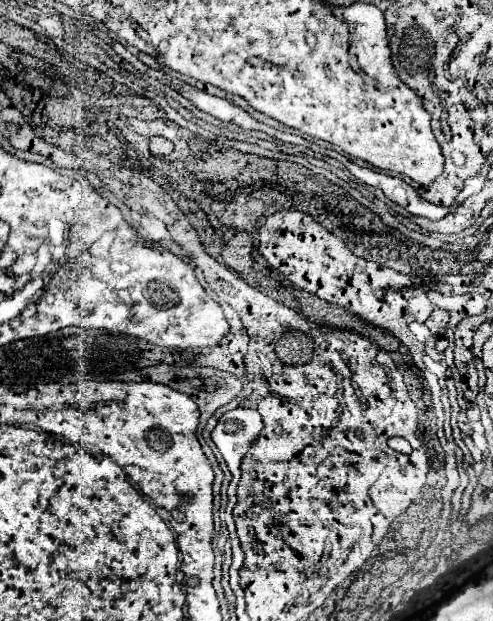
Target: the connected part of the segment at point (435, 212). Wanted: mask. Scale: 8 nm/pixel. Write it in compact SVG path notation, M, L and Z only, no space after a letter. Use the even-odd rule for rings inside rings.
M338 154L340 162L356 176L360 178L362 182L370 184L370 186L376 186L380 188L392 202L400 204L402 208L406 208L410 214L414 216L422 216L422 218L430 218L430 220L440 220L444 218L448 212L454 210L452 208L444 208L444 206L436 206L436 204L430 204L428 200L420 198L420 194L410 186L406 184L402 178L398 176L388 176L388 174L382 174L382 172L374 172L370 168L364 168L364 166L358 166L354 162L350 162L346 156Z

